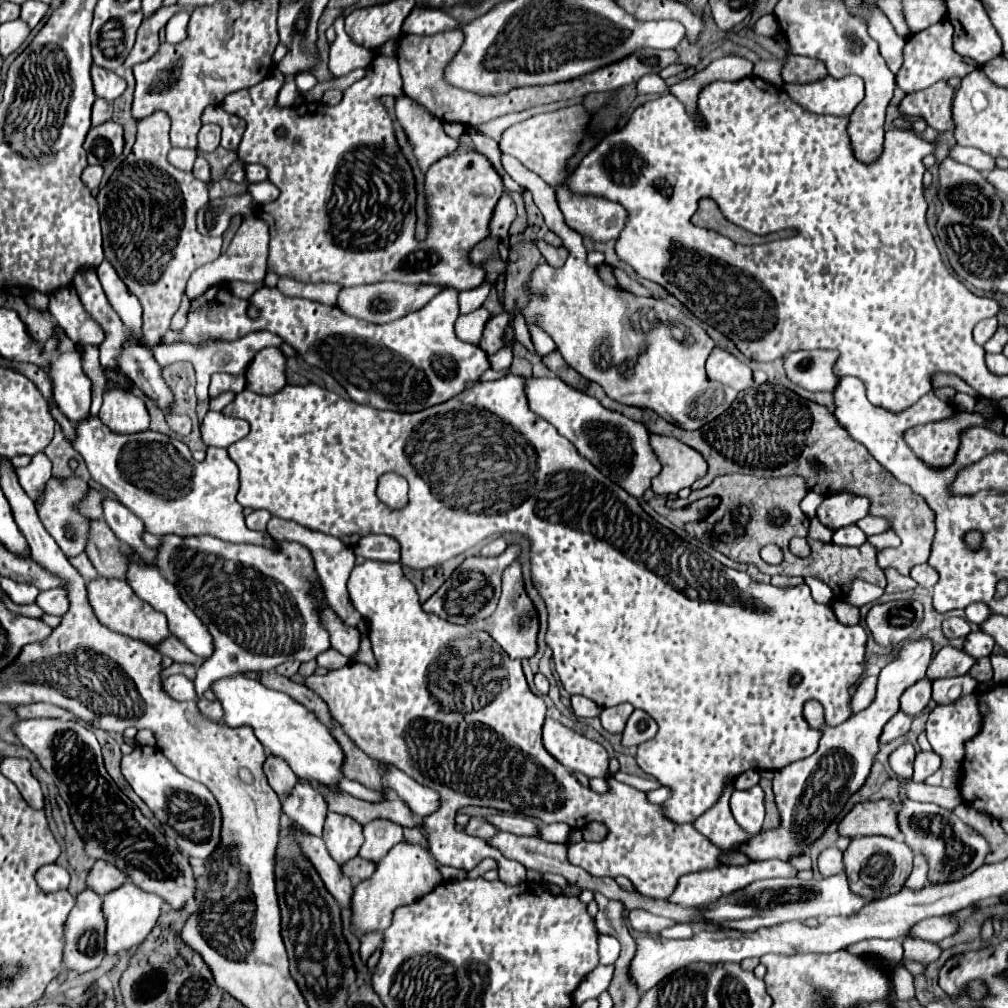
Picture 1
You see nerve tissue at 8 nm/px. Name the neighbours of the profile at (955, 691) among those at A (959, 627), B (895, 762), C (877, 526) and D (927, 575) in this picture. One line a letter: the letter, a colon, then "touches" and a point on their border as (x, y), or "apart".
A: apart
B: apart
C: apart
D: apart

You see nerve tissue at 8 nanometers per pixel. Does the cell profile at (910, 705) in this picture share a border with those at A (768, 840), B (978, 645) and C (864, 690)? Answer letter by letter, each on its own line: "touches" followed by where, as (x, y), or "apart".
A: touches (902, 694)
B: apart
C: apart

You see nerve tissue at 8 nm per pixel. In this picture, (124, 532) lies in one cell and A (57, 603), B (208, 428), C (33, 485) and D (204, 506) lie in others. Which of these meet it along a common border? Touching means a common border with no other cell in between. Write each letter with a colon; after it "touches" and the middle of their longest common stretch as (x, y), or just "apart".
A: apart
B: apart
C: apart
D: touches (129, 510)

